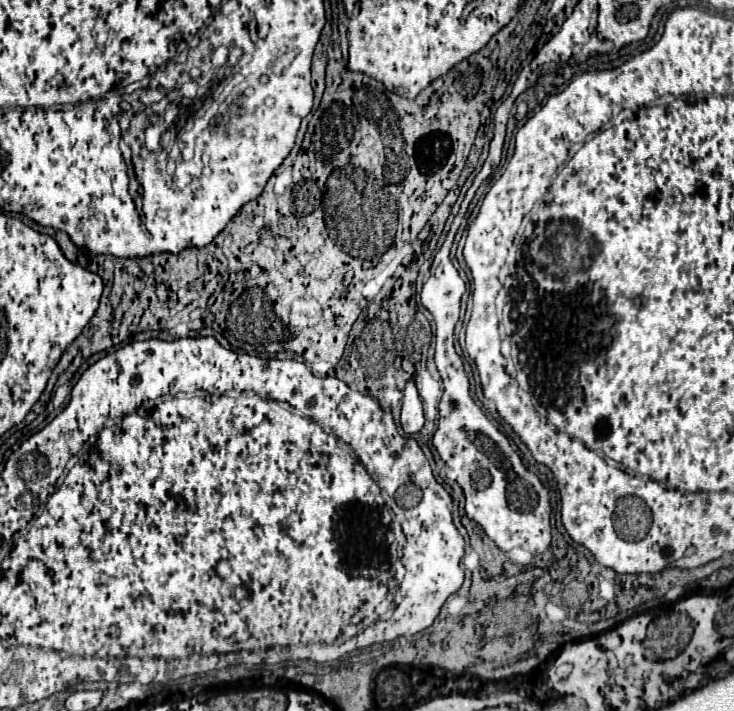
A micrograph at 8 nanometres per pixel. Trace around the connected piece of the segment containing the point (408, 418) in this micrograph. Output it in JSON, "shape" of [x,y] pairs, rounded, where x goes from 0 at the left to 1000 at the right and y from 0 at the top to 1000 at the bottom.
{"shape":[[[557,533],[549,547],[549,575],[546,575],[546,601],[554,612],[571,609],[576,601],[576,572],[568,553],[565,536]]]}

